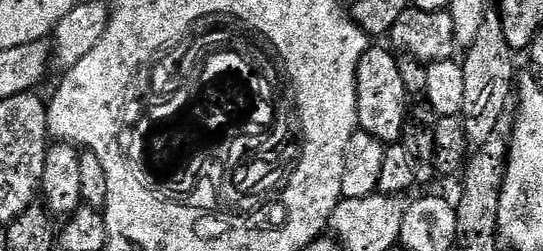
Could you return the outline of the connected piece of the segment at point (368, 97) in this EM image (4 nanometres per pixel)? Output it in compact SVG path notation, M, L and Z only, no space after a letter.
M380 44L369 45L368 50L358 60L356 69L356 124L374 140L385 144L399 143L404 121L410 117L406 88L402 86L398 72L397 55L391 49L383 50Z

